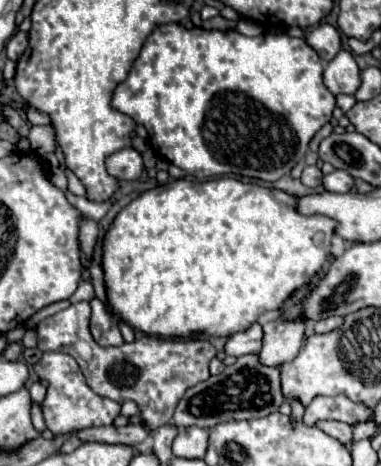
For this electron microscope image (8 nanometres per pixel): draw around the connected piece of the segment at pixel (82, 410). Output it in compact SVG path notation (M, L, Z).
M44 352L42 358L34 364L34 370L38 374L38 378L48 382L48 394L44 400L44 420L46 420L46 428L54 434L70 434L74 430L82 430L82 428L98 428L98 426L108 426L114 422L114 418L120 414L120 404L98 396L96 392L92 392L88 388L88 384L84 382L84 376L76 364L76 360L64 352Z

